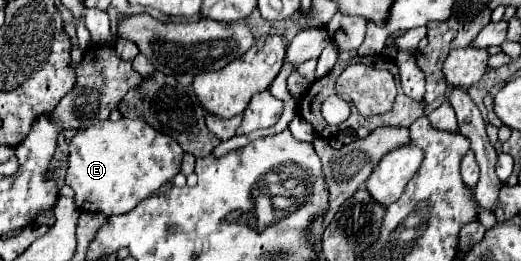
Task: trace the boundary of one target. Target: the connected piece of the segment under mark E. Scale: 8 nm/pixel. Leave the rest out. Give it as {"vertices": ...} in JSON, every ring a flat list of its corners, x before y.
{"vertices":[[118,119,118,121,98,121,86,129,78,129,76,135,70,141,70,155,68,155,68,173,66,183,74,189,74,201,78,209,82,211,100,211,106,217,122,215,132,211,142,199,150,197,162,183,168,179,174,179,174,175,180,171,182,161,182,149,180,145,168,137,158,133,154,127,150,127,142,119]]}

